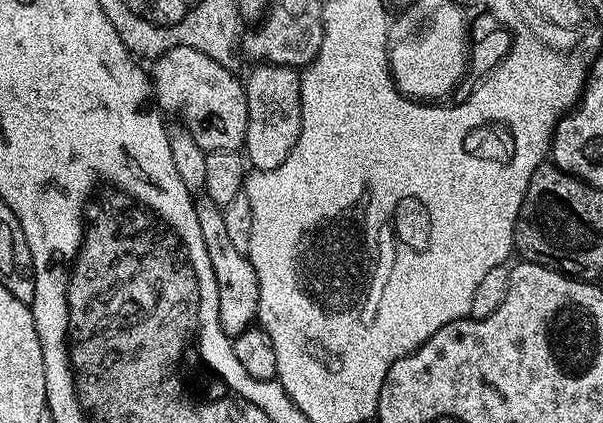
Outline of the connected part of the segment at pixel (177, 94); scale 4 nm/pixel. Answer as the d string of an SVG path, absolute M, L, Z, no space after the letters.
M171 45L155 63L153 70L153 99L160 112L172 111L183 115L185 130L208 151L239 151L245 144L247 132L247 88L234 71L217 65L213 57L189 49Z

